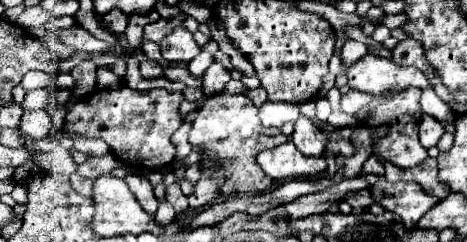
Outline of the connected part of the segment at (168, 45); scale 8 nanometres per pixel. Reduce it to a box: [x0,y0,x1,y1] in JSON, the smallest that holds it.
[160,27,200,63]

